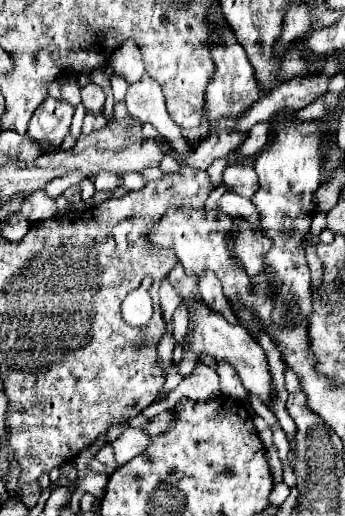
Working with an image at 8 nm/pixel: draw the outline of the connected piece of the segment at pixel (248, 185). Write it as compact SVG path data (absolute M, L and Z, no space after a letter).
M232 164L232 166L226 166L224 176L222 176L222 184L228 186L230 192L236 192L244 198L252 198L254 190L258 186L258 176L252 166Z

